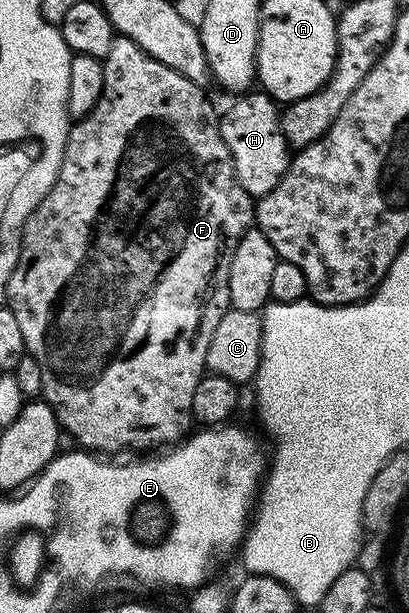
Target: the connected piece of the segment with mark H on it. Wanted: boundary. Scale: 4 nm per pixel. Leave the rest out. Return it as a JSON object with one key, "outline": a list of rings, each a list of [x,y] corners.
{"outline":[[[254,91],[239,95],[235,99],[238,101],[227,112],[221,113],[218,125],[232,154],[240,186],[244,186],[244,190],[251,198],[261,198],[268,195],[282,181],[283,174],[290,167],[292,149],[282,129],[279,101],[273,96],[266,95],[265,91]]]}

